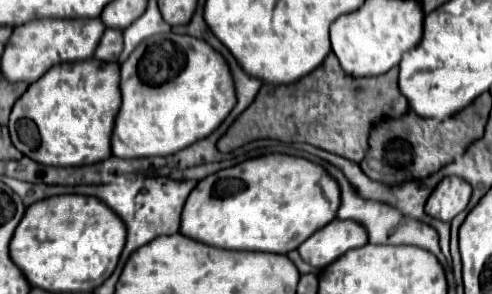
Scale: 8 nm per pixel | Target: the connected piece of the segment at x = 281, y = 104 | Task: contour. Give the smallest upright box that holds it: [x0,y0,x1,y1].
[218,56,406,164]

